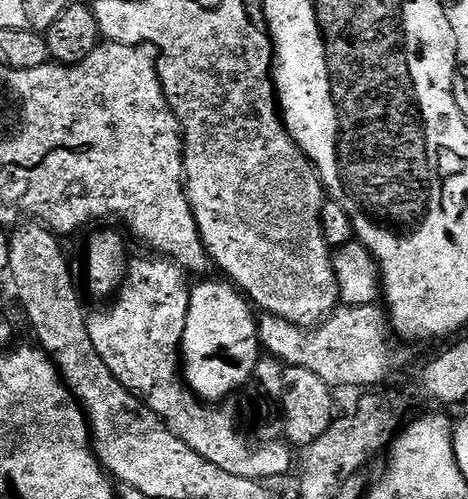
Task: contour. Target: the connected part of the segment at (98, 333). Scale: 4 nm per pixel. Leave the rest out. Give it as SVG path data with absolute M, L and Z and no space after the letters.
M167 257L148 258L152 259L136 259L127 264L124 281L120 284L118 294L111 300L112 307L88 315L90 341L94 341L98 357L106 361L106 369L110 369L110 373L114 373L114 377L118 377L118 381L122 381L126 389L133 391L146 406L158 413L158 417L167 425L170 433L174 433L174 437L186 441L186 445L190 445L194 453L206 457L206 461L218 465L218 469L226 469L226 473L234 473L234 477L261 481L272 481L268 479L286 474L292 467L293 451L287 442L264 441L255 451L248 444L247 437L240 432L240 423L236 420L235 413L224 407L228 405L213 405L201 399L185 383L182 374L182 344L184 330L188 325L189 276L183 267Z

